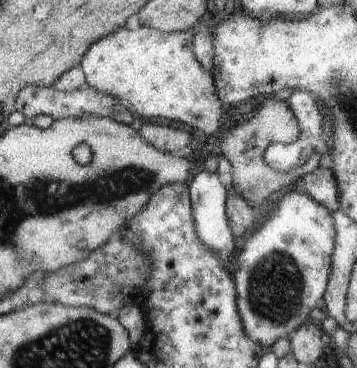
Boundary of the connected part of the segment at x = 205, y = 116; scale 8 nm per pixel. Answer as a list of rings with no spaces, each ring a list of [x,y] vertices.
[[[142,25],[136,30],[121,27],[105,38],[94,42],[80,62],[87,84],[97,92],[111,95],[131,104],[143,118],[161,118],[201,130],[207,136],[221,128],[222,102],[217,96],[212,72],[205,70],[193,50],[193,30],[166,33]]]

